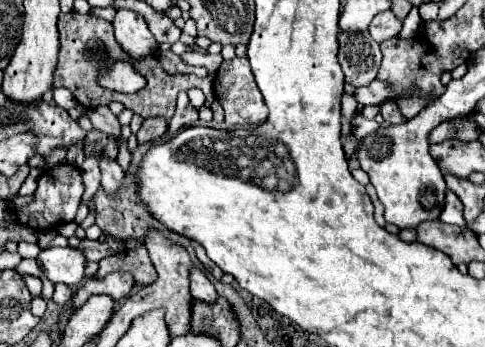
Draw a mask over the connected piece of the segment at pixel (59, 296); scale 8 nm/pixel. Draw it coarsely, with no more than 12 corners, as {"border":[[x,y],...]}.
{"border":[[55,284],[53,302],[65,306],[71,300],[71,288]]}

